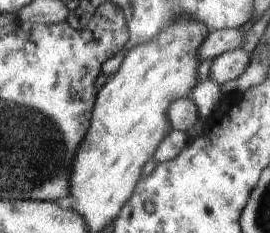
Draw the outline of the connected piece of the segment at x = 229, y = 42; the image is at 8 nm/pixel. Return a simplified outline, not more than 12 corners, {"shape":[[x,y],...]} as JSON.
{"shape":[[238,28],[208,31],[199,61],[238,49],[247,32]]}

